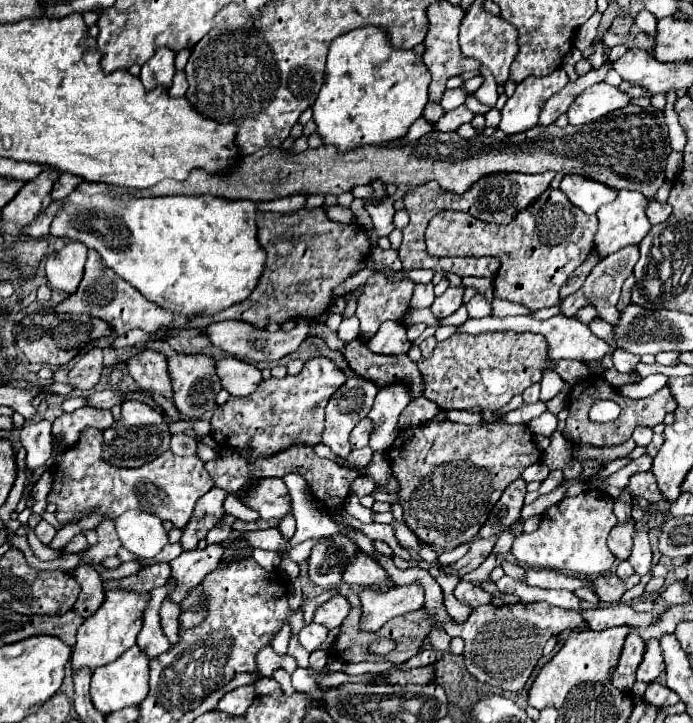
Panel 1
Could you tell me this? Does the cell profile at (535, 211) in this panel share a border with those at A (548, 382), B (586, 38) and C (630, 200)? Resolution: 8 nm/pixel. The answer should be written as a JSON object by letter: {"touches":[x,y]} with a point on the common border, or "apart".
{"A":"apart","B":"apart","C":{"touches":[595,232]}}

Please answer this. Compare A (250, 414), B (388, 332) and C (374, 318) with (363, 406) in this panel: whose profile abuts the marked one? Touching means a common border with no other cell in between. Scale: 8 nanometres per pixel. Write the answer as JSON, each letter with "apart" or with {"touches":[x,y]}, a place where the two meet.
{"A":{"touches":[326,405]},"B":"apart","C":"apart"}

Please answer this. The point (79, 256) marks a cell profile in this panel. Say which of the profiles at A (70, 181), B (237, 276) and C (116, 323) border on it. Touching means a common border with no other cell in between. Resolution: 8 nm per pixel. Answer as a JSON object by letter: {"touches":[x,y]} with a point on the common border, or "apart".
{"A":"apart","B":{"touches":[82,243]},"C":{"touches":[82,274]}}

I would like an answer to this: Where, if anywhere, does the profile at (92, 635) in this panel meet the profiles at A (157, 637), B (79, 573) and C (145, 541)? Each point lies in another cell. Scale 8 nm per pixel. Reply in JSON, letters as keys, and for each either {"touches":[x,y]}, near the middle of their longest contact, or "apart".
{"A":{"touches":[141,618]},"B":{"touches":[99,608]},"C":"apart"}

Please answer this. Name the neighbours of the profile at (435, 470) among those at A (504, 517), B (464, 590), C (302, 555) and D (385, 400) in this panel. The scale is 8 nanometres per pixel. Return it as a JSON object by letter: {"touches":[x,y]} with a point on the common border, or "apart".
{"A":{"touches":[495,504]},"B":"apart","C":"apart","D":{"touches":[393,441]}}

